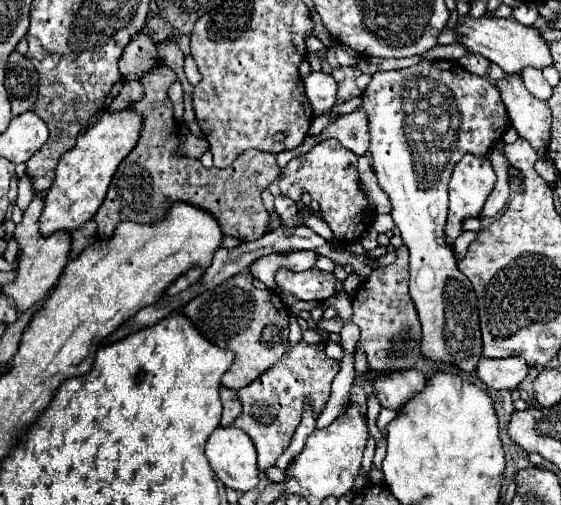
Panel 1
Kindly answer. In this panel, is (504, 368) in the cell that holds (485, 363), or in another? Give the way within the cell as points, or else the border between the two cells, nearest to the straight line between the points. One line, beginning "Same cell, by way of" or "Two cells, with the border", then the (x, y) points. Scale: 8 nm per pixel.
Same cell, by way of (495, 363)

